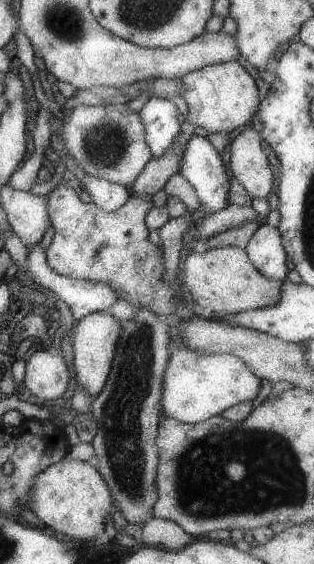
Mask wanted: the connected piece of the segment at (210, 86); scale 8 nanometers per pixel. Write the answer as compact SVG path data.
M235 61L205 65L203 68L185 73L181 78L182 98L188 108L186 120L191 125L205 128L208 134L226 135L247 124L256 114L259 92L254 79Z

